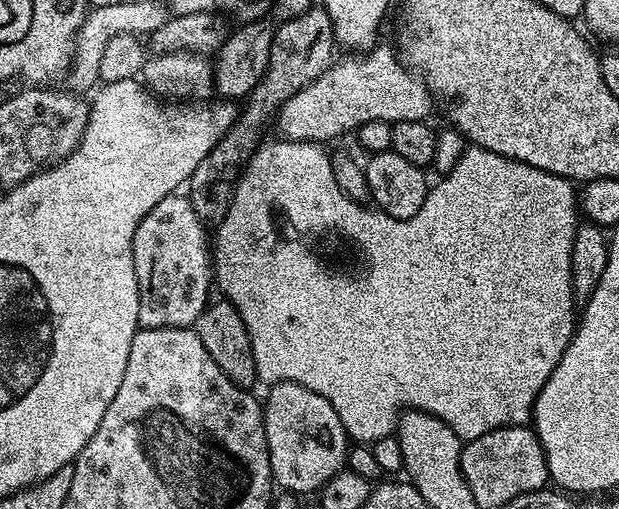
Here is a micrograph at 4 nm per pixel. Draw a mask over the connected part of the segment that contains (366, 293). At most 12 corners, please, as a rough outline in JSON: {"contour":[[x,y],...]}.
{"contour":[[436,137],[449,369],[311,141],[249,158],[212,246],[256,376],[354,442],[525,425],[573,340],[567,177]]}

